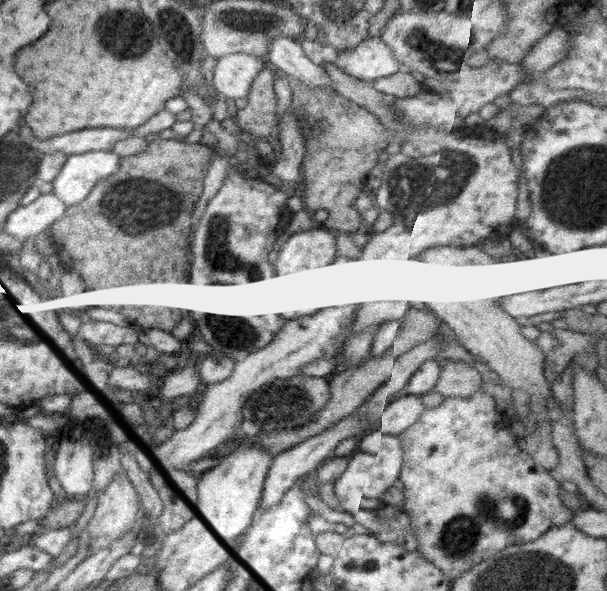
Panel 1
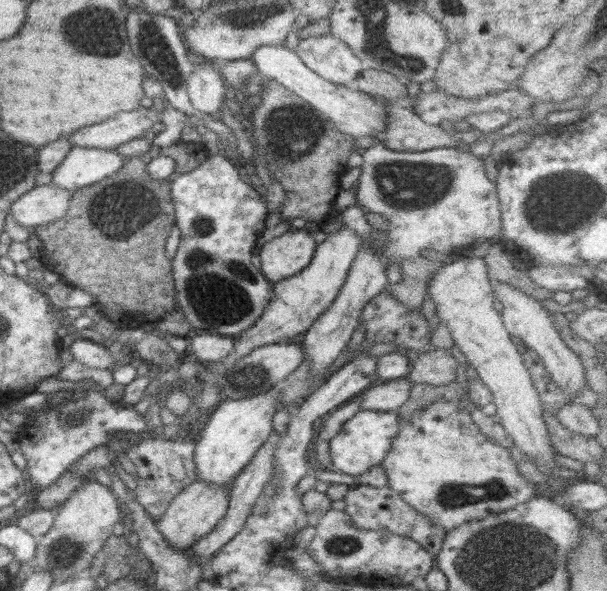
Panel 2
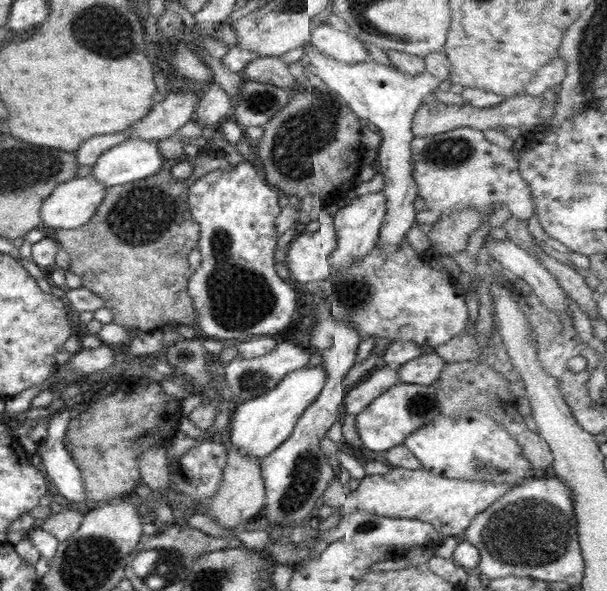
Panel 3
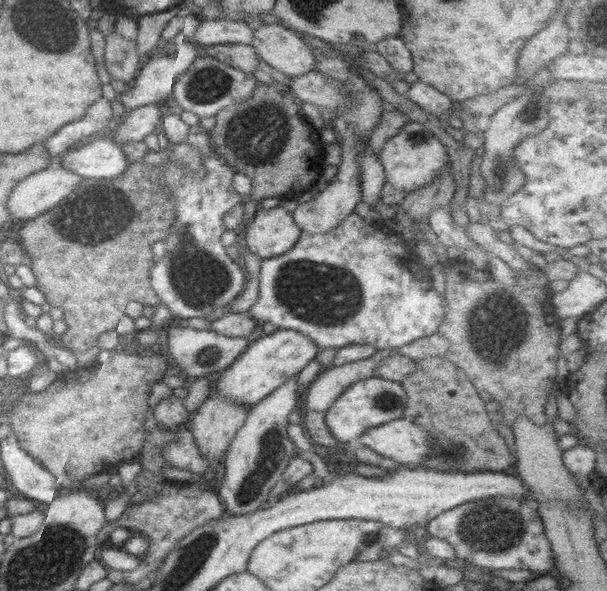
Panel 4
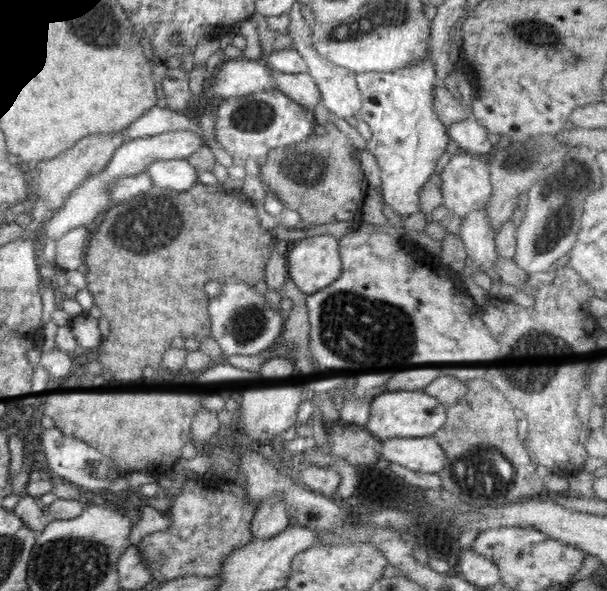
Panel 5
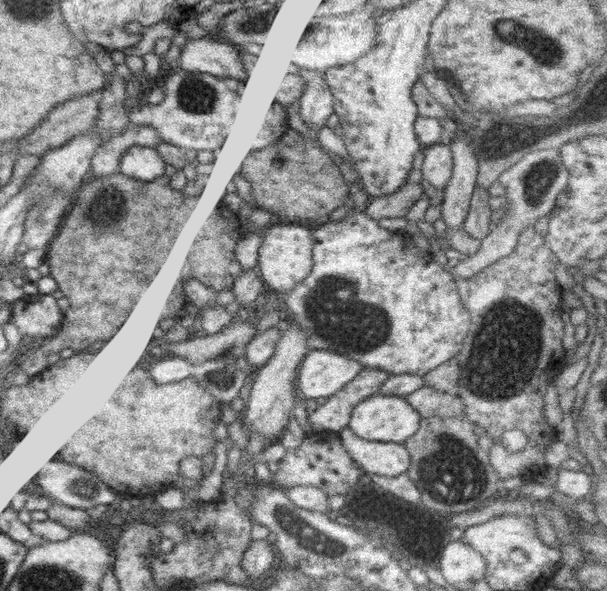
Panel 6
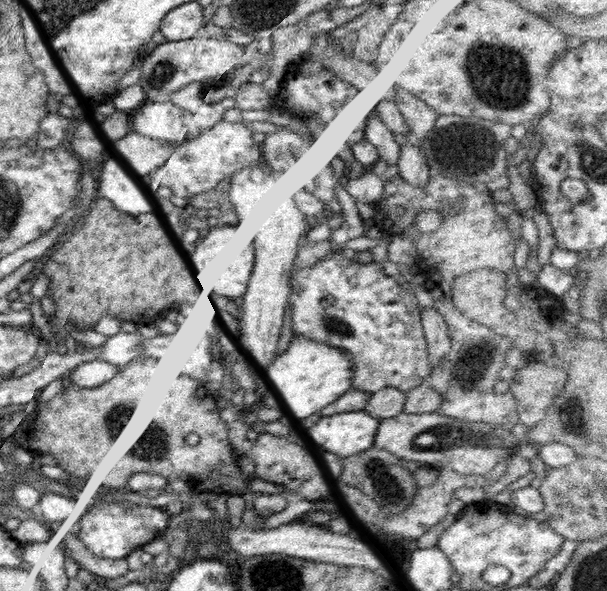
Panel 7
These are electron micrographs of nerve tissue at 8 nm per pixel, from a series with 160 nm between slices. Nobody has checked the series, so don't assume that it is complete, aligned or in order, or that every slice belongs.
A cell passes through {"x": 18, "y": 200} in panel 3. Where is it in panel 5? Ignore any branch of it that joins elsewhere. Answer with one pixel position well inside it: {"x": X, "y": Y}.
{"x": 57, "y": 177}

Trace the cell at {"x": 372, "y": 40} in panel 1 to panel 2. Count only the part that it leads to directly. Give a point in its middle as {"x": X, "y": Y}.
{"x": 325, "y": 55}

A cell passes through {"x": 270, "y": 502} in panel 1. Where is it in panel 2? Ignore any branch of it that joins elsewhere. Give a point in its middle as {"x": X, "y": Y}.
{"x": 244, "y": 489}

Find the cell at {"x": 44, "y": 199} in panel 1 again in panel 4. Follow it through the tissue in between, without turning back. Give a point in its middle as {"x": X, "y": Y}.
{"x": 45, "y": 190}

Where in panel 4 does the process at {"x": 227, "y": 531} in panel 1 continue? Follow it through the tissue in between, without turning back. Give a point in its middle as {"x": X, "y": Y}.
{"x": 268, "y": 363}

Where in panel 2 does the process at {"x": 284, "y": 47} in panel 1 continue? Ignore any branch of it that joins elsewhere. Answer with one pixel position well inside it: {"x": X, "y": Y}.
{"x": 355, "y": 114}

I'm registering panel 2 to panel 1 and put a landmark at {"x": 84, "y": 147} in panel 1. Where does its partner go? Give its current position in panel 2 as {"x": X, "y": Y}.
{"x": 65, "y": 150}

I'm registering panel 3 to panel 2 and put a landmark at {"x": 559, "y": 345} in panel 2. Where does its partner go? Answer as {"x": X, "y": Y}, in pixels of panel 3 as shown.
{"x": 582, "y": 321}

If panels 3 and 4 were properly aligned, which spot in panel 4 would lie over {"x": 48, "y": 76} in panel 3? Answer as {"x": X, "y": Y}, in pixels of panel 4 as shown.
{"x": 2, "y": 75}

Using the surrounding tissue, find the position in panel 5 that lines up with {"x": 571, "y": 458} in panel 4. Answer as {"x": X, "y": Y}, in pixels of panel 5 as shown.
{"x": 606, "y": 487}

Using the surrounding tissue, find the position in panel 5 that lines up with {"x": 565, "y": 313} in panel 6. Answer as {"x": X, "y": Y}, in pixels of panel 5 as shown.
{"x": 593, "y": 337}

